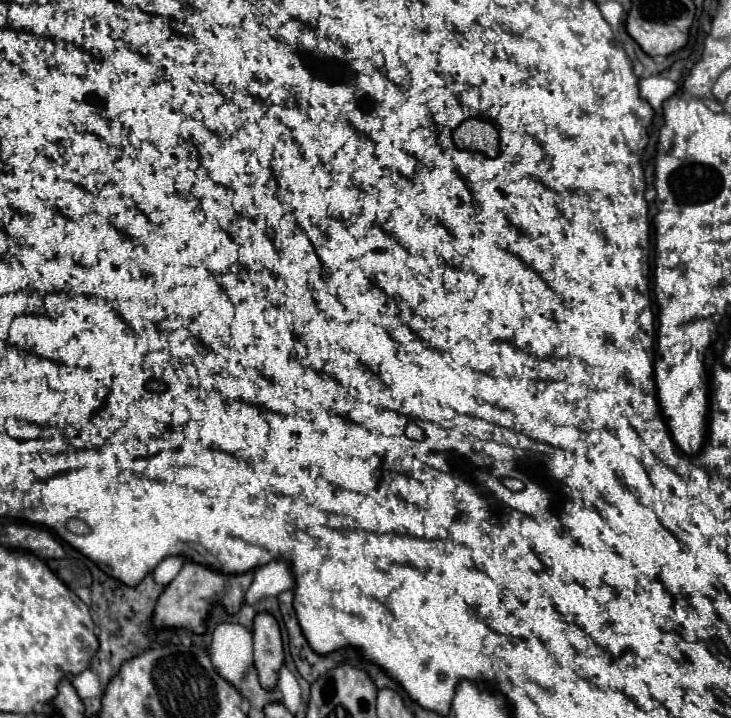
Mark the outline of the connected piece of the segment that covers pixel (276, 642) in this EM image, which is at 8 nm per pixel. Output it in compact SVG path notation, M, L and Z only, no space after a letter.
M262 612L254 620L254 666L264 690L274 690L284 664L284 648L278 622Z

